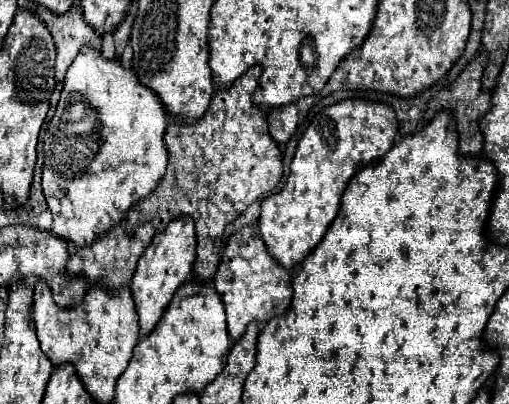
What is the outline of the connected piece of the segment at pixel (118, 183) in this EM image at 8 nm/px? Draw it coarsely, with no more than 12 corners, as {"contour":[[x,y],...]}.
{"contour":[[85,45],[43,141],[51,231],[99,239],[157,187],[167,113]]}

